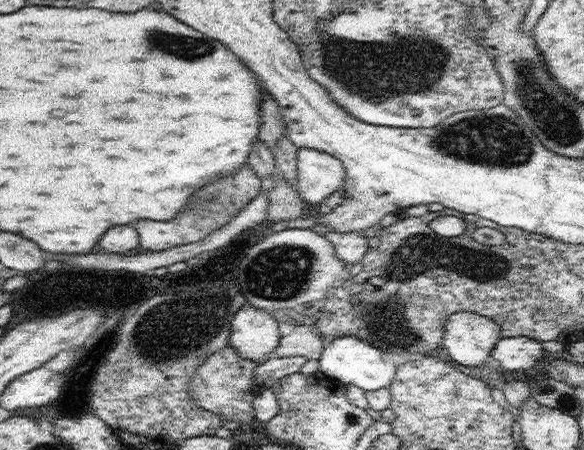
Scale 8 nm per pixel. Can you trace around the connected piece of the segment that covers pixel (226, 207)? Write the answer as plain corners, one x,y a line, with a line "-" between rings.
246,163
236,173
230,173
226,177
216,179
214,183
208,183
202,189
198,189
190,197
186,211
182,211
176,219
170,219
170,221
144,219
144,221
140,221
138,227
136,227
138,233
140,233
139,246
142,249
146,249
146,251
154,252
202,241
205,237
212,234
213,231
230,223
240,210
248,206
260,194
260,191
263,191
264,186
265,182
258,177
252,166

